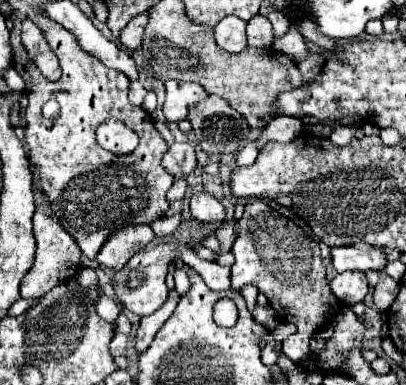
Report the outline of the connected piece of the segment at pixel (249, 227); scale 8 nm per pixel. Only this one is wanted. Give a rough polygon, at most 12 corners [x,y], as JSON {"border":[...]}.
{"border":[[258,200],[236,222],[232,288],[258,286],[294,362],[340,310],[318,242]]}

